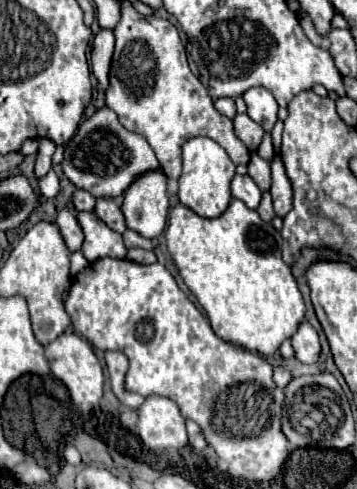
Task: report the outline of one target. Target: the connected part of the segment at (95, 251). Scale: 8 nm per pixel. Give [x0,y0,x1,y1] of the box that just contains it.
[78,212,126,262]

